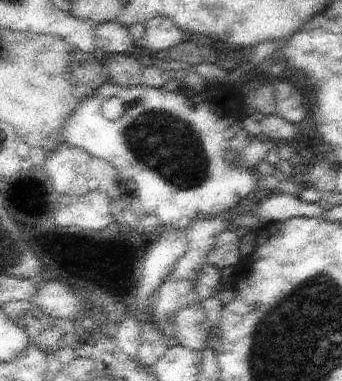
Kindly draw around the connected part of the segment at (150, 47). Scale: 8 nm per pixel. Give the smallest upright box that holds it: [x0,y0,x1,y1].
[137,16,188,54]

